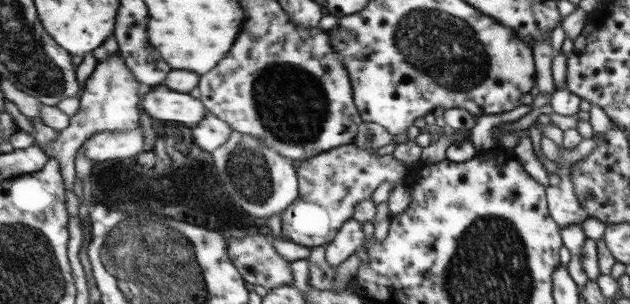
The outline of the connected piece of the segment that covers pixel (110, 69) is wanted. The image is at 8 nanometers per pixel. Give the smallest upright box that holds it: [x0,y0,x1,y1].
[46,51,144,215]

